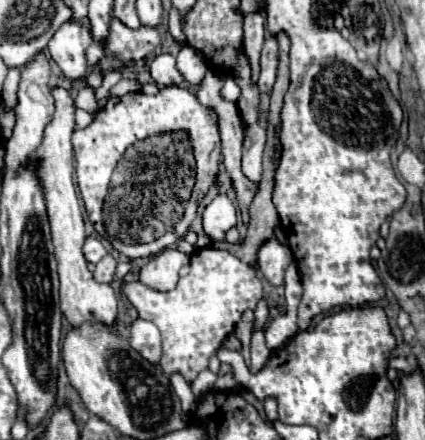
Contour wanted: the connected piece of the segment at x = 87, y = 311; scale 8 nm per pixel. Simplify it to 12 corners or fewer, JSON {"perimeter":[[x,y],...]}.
{"perimeter":[[74,101],[56,111],[38,157],[72,327],[114,325],[118,299],[94,281],[74,189]]}

